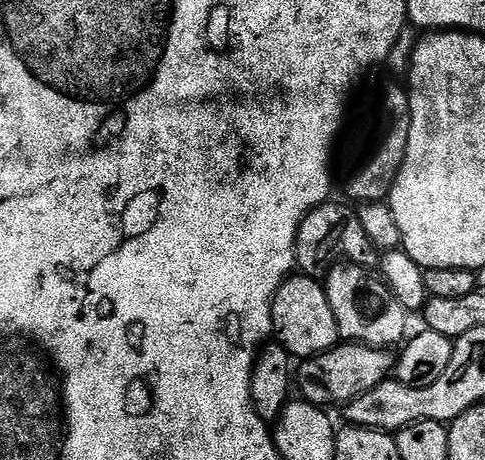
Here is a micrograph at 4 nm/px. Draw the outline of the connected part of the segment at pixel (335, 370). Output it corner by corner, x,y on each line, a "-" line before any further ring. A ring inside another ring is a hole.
338,342
330,351
304,360
295,371
295,387
301,390
300,398
316,407
333,409
333,406
344,405
355,401
363,393
375,389
375,385
390,378
395,367
395,355
384,347
368,347
366,343

